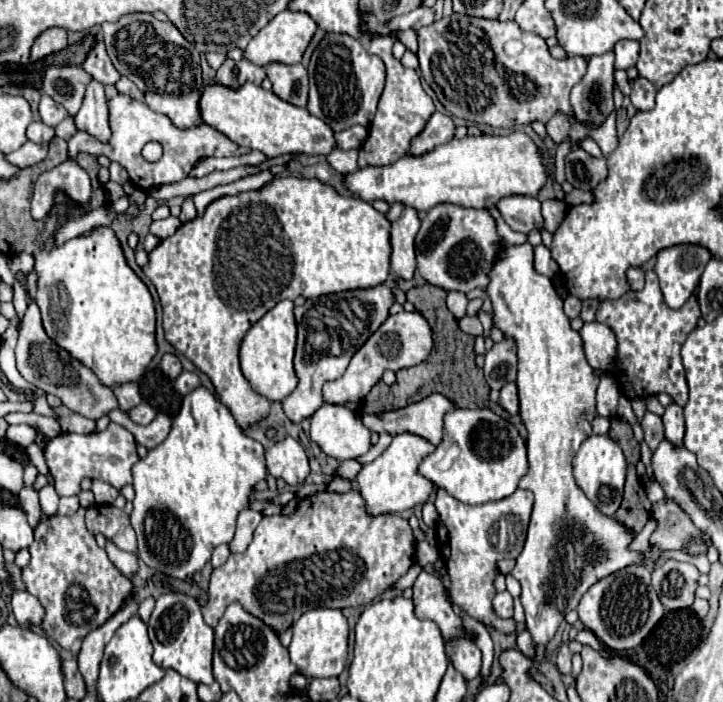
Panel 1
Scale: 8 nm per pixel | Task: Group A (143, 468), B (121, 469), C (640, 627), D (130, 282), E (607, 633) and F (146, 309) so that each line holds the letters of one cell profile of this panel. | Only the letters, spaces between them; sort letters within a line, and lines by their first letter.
A
B
C E
D F

